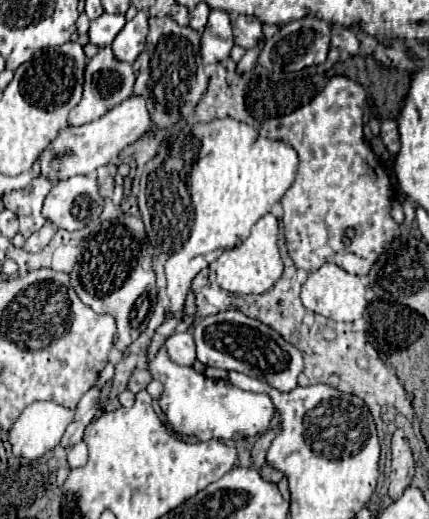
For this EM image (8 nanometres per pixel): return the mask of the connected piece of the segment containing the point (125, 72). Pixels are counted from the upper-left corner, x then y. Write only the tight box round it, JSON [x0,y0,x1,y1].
[68,46,136,126]

